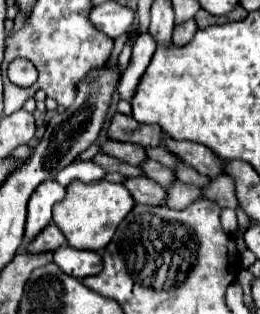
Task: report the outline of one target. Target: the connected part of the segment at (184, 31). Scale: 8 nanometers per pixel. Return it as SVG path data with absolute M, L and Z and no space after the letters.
M192 18L192 20L186 20L184 24L180 24L180 26L176 26L176 28L174 28L172 42L174 42L176 46L184 46L184 44L188 44L188 42L194 38L196 30L198 30L196 20L194 20L194 18Z

